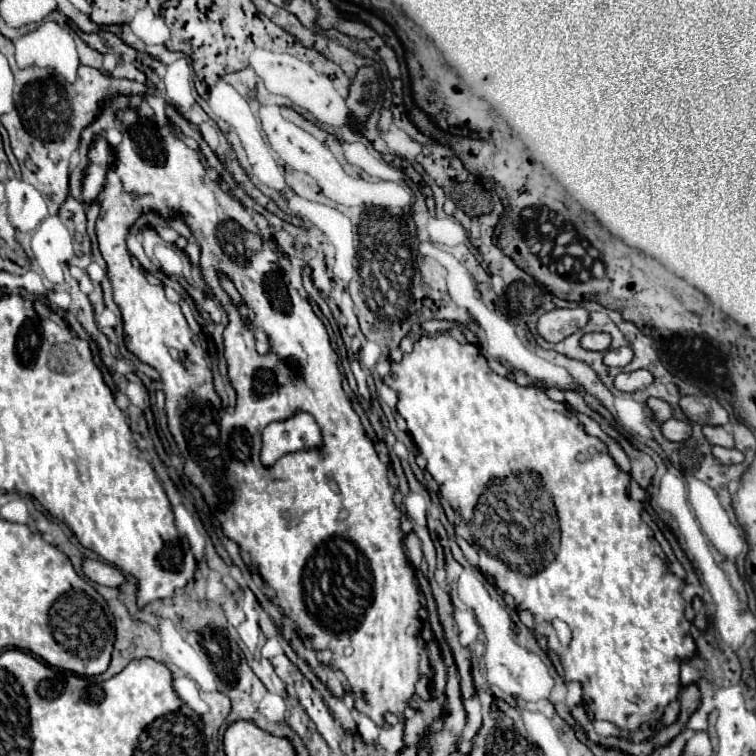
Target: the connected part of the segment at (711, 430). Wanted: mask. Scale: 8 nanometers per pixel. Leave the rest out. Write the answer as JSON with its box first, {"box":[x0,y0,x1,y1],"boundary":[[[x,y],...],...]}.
{"box":[703,425,733,447],"boundary":[[[703,425],[703,435],[709,439],[711,445],[721,445],[721,447],[733,447],[733,435],[727,427],[719,425]]]}

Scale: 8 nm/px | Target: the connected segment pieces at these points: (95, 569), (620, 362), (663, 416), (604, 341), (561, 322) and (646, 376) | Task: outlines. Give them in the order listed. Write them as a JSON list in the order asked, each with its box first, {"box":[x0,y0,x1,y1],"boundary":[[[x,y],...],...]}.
[{"box":[83,559,125,589],"boundary":[[[85,559],[85,561],[83,561],[83,573],[85,573],[91,581],[95,581],[95,583],[107,585],[107,587],[115,587],[115,589],[125,583],[125,575],[123,575],[119,569],[107,565],[107,563],[103,563],[103,561]]]},{"box":[605,347,633,367],"boundary":[[[619,347],[619,349],[611,349],[605,353],[605,365],[609,367],[625,367],[627,363],[631,363],[633,359],[633,349],[631,347]]]},{"box":[647,397,673,423],"boundary":[[[651,397],[651,399],[647,401],[647,405],[649,405],[649,409],[655,413],[655,419],[657,419],[659,423],[663,423],[663,421],[671,419],[671,415],[673,415],[673,409],[671,409],[671,405],[669,405],[667,401],[663,401],[663,399]]]},{"box":[581,333,611,351],"boundary":[[[587,333],[581,339],[581,345],[591,351],[605,351],[605,349],[609,349],[609,343],[611,343],[609,333]]]},{"box":[537,307,589,343],"boundary":[[[585,307],[575,309],[553,309],[539,317],[537,331],[545,341],[557,343],[565,337],[573,335],[575,331],[583,329],[589,321],[589,311]]]},{"box":[615,369,653,391],"boundary":[[[637,369],[631,373],[619,373],[615,377],[615,387],[619,391],[637,391],[653,383],[653,375],[647,369]]]}]

